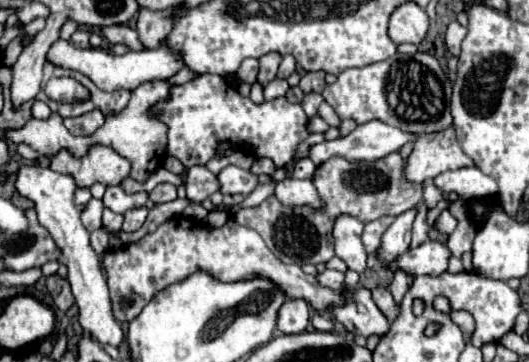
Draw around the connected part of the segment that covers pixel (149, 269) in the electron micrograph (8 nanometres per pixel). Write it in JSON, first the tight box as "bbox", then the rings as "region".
{"bbox":[103,216,345,322],"region":[[[183,216],[171,218],[169,222],[163,222],[153,234],[143,236],[139,242],[133,242],[121,250],[109,250],[105,254],[103,266],[107,270],[107,284],[109,284],[111,302],[113,302],[113,316],[119,322],[131,322],[143,310],[143,306],[155,296],[155,292],[163,290],[167,284],[173,284],[175,280],[183,280],[183,278],[191,276],[199,268],[203,268],[205,272],[211,272],[211,276],[215,276],[219,280],[243,280],[243,276],[251,276],[251,272],[259,272],[259,276],[271,276],[271,280],[275,280],[275,284],[279,284],[283,288],[283,292],[287,292],[289,298],[301,298],[307,304],[311,304],[317,312],[325,312],[325,310],[331,310],[335,306],[345,304],[345,290],[325,288],[317,282],[315,276],[305,274],[301,270],[301,266],[283,264],[267,248],[267,244],[263,242],[259,232],[255,232],[253,228],[239,226],[235,220],[229,220],[223,228],[209,228],[209,226],[199,228],[199,224],[193,224],[191,220],[187,220]]]}

